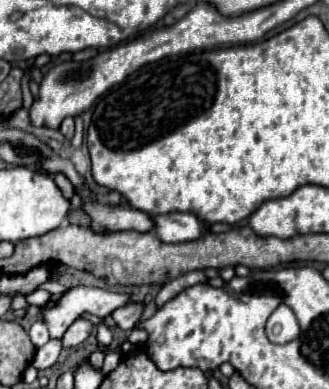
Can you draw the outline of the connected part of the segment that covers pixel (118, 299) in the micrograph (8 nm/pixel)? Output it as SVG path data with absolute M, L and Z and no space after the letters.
M76 286L70 288L58 302L48 302L44 306L44 324L50 330L50 338L62 338L68 326L76 318L80 318L82 312L106 318L114 310L128 306L130 302L130 294L110 292L106 288Z

